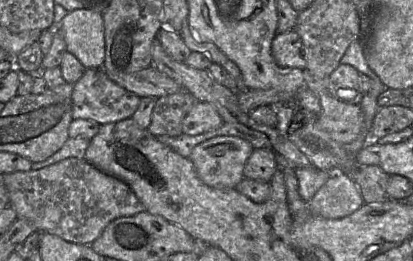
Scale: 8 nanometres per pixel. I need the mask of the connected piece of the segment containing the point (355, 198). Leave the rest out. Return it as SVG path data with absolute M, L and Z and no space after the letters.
M340 167L330 171L331 177L308 203L312 215L338 219L350 215L365 204L352 176Z

